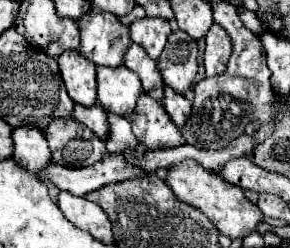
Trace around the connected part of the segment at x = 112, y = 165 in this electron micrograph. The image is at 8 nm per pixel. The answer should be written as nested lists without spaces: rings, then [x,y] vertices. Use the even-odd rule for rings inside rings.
[[[106,155],[104,161],[94,163],[92,167],[62,167],[56,163],[48,163],[44,169],[36,171],[36,177],[40,181],[54,183],[60,191],[70,191],[72,195],[86,195],[90,191],[96,191],[98,187],[134,179],[138,175],[146,175],[138,171],[138,167],[126,167],[124,157],[114,159],[114,155]]]

